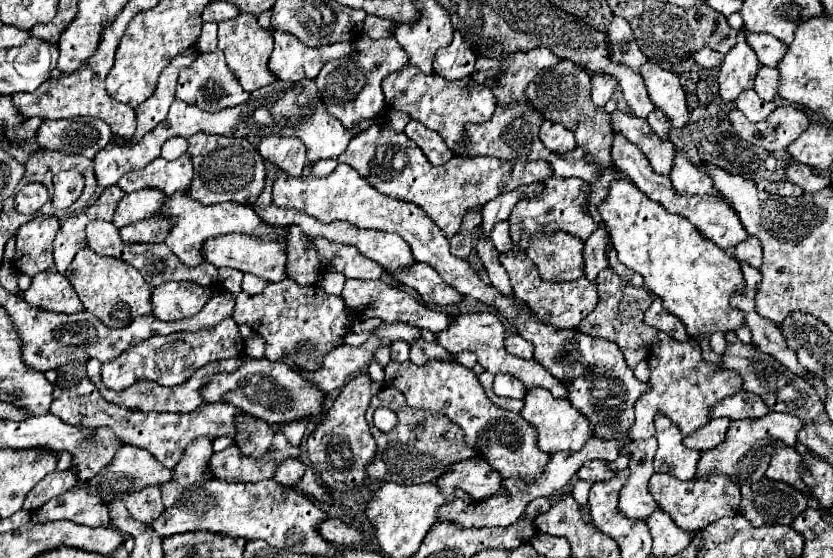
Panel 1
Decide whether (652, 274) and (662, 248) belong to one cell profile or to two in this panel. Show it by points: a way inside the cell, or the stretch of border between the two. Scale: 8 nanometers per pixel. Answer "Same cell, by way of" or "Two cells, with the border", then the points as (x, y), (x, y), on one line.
Same cell, by way of (659, 260)

